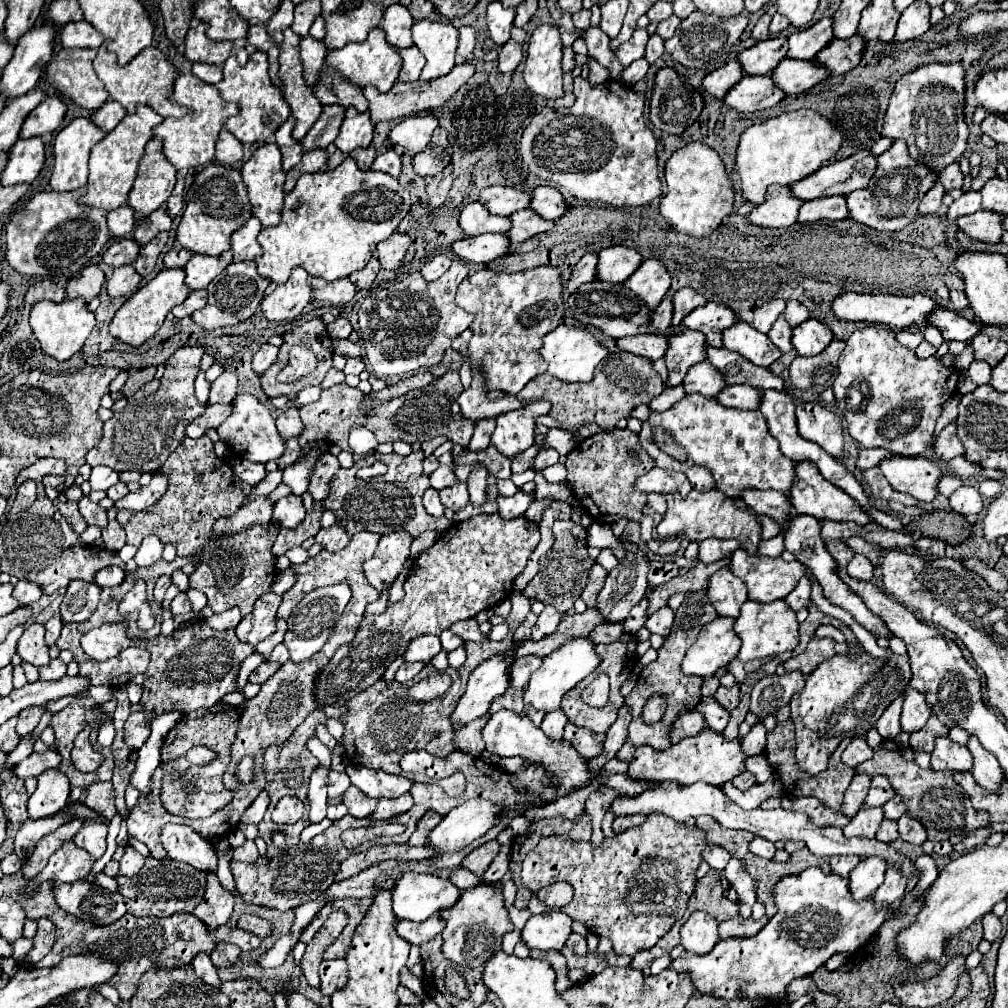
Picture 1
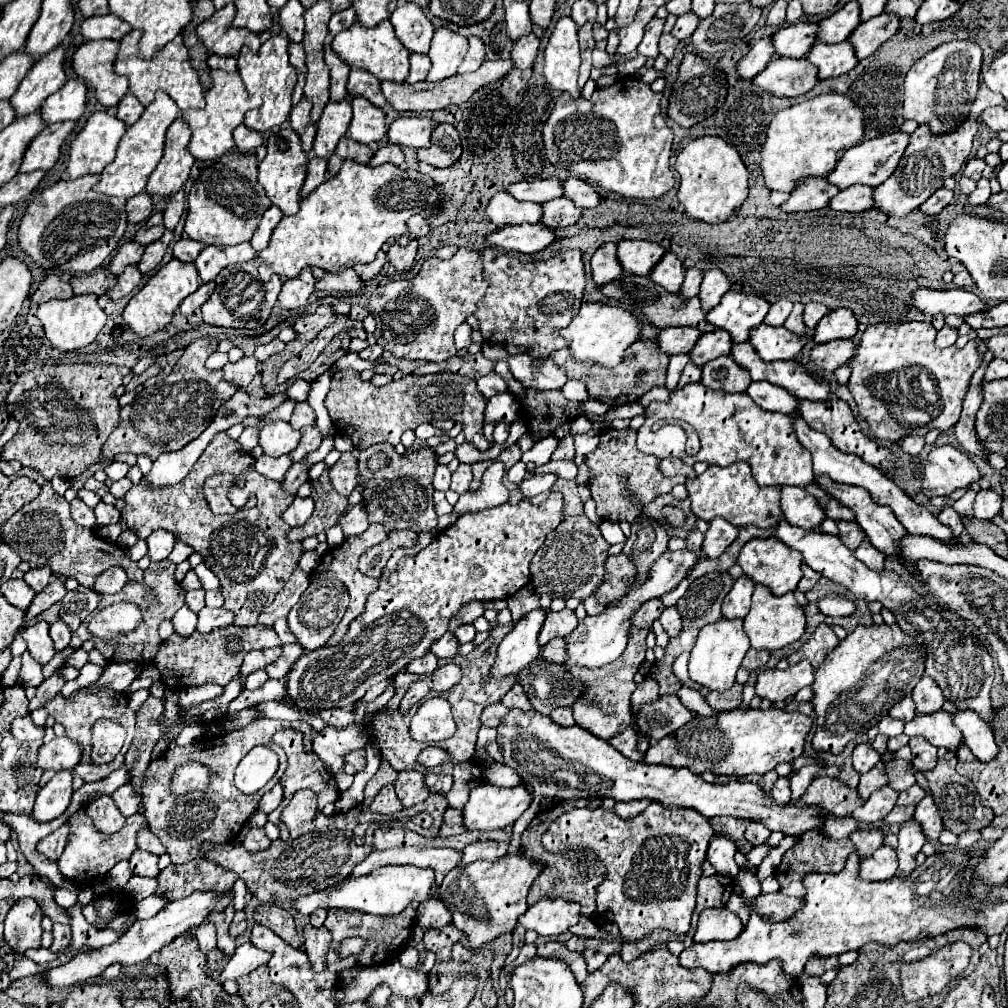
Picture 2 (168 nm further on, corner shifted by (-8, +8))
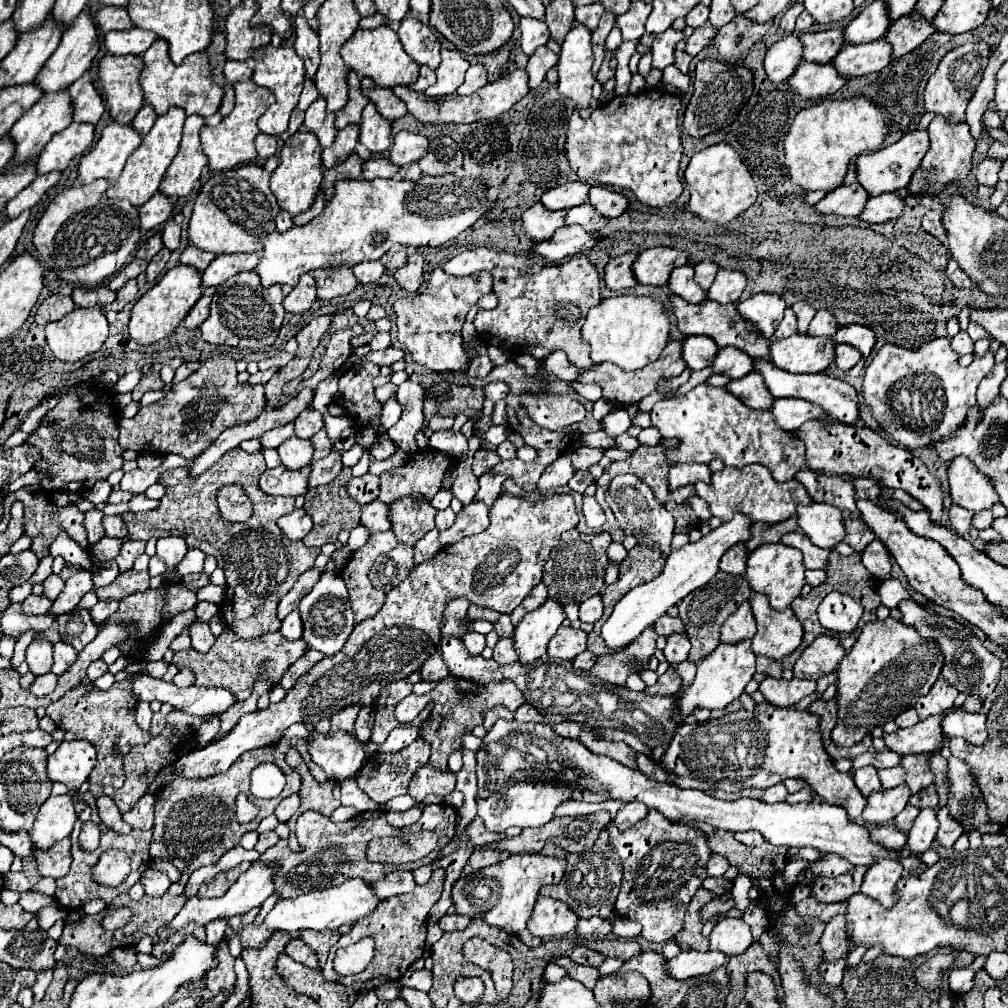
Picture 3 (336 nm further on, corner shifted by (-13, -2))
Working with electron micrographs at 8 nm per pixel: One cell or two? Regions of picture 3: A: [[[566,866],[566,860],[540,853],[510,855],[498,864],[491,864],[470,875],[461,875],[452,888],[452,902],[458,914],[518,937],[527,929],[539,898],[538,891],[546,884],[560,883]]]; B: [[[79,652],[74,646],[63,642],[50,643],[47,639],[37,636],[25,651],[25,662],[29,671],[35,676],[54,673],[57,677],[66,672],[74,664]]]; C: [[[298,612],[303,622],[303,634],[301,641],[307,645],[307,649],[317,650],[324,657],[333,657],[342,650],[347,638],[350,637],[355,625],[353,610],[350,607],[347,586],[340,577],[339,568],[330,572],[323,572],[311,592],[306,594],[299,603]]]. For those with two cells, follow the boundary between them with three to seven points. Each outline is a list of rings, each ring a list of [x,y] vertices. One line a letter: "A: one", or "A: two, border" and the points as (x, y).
A: one
B: two, border (53, 643), (52, 658), (51, 672)
C: one

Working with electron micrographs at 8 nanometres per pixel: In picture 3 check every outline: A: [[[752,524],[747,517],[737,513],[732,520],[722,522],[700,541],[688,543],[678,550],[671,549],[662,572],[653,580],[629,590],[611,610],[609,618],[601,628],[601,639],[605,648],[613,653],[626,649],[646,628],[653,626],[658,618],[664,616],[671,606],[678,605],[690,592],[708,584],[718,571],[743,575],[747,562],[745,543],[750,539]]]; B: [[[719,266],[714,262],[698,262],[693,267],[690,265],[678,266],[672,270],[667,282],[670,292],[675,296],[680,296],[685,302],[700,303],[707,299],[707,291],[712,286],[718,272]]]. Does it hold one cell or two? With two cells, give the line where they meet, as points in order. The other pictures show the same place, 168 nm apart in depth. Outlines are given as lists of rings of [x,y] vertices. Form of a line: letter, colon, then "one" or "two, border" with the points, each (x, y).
A: two, border (744, 543), (735, 543), (721, 555), (718, 560), (719, 570)
B: two, border (693, 266), (692, 279), (706, 292)

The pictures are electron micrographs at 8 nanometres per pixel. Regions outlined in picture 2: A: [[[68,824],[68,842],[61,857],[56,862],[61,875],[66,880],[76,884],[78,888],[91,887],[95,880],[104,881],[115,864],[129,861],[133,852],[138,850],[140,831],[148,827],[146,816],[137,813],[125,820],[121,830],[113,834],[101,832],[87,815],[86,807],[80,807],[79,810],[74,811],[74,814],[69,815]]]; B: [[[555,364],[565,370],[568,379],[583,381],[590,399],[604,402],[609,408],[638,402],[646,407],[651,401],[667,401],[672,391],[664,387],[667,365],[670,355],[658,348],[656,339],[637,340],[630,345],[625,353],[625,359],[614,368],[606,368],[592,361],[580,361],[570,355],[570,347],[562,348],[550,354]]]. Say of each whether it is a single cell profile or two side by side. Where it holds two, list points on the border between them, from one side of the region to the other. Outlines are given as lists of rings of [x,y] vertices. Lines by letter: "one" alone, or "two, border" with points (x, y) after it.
A: one
B: two, border (663, 387), (654, 386), (635, 401)

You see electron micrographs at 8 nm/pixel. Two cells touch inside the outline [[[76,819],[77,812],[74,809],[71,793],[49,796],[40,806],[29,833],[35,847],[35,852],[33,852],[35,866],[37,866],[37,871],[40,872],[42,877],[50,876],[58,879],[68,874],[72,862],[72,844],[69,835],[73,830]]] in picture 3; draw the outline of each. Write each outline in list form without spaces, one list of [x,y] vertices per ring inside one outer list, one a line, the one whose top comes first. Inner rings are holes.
[[[71,793],[49,796],[40,806],[29,830],[35,849],[48,850],[54,843],[66,838],[72,832],[76,819]]]
[[[68,835],[48,850],[35,849],[33,858],[42,877],[58,879],[68,874],[72,862],[71,846],[71,838]]]

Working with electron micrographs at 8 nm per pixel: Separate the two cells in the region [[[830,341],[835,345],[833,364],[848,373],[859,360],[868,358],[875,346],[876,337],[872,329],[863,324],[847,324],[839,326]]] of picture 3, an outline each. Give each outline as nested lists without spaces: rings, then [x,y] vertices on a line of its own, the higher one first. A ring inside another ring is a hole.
[[[847,324],[839,326],[838,331],[830,337],[830,341],[835,344],[848,344],[854,346],[861,352],[864,359],[871,354],[873,346],[876,343],[876,337],[872,329],[863,324]]]
[[[835,344],[834,363],[841,371],[847,372],[863,358],[861,352],[848,344]]]

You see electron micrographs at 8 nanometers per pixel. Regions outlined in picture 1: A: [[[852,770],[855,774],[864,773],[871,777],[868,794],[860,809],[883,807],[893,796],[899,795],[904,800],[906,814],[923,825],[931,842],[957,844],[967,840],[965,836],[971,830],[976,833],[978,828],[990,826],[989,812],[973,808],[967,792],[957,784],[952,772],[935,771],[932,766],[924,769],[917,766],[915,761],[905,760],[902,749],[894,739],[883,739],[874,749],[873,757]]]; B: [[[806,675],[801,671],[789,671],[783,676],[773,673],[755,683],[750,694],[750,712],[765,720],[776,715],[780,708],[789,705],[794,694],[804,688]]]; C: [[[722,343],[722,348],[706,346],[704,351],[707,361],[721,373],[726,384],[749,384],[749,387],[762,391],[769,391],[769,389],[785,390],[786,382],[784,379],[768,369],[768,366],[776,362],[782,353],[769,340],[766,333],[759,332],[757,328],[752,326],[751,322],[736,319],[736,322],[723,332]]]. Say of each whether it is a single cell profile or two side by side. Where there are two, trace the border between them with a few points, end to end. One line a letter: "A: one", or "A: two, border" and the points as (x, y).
A: two, border (871, 779), (875, 775), (884, 775), (895, 795)
B: one
C: two, border (723, 347), (736, 351), (756, 365), (767, 368)

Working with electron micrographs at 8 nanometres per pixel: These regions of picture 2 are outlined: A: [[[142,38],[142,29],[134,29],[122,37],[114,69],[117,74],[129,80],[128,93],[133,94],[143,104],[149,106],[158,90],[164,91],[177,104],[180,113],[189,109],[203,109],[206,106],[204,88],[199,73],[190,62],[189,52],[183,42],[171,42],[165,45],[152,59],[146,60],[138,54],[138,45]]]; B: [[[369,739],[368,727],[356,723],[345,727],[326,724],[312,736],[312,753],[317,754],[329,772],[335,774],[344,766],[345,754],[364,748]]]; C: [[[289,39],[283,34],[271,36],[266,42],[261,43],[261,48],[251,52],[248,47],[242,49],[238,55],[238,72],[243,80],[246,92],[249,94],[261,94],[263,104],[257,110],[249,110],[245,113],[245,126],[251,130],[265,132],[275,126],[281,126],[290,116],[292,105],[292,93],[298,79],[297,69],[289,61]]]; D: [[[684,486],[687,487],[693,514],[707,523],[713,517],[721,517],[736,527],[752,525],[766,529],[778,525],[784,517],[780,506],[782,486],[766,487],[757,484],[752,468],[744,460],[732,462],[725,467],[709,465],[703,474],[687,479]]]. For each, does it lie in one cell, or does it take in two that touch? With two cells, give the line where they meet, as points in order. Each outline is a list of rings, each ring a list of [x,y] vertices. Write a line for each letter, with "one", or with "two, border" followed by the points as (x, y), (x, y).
A: one
B: one
C: one
D: one

